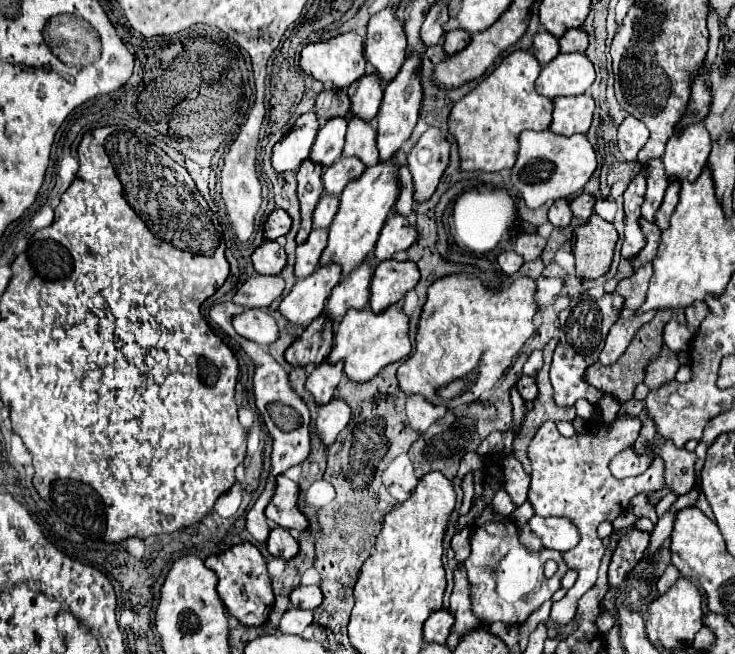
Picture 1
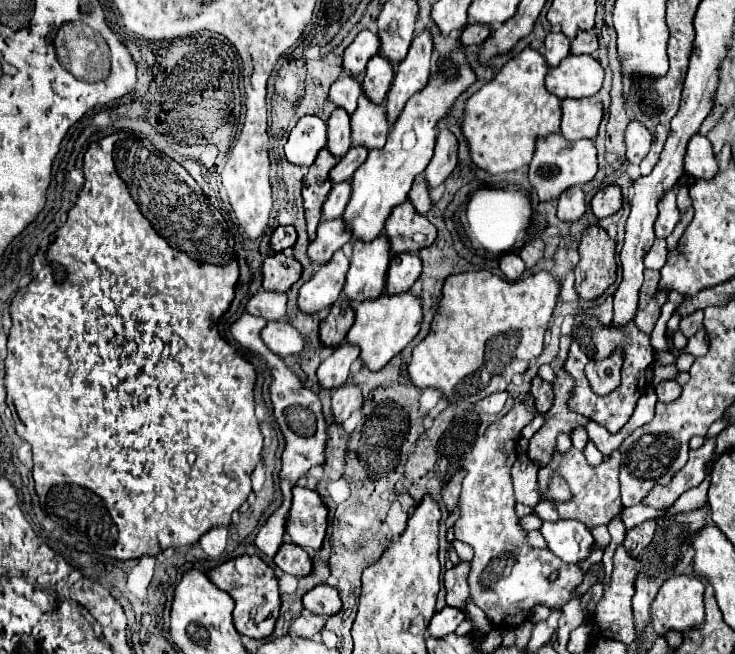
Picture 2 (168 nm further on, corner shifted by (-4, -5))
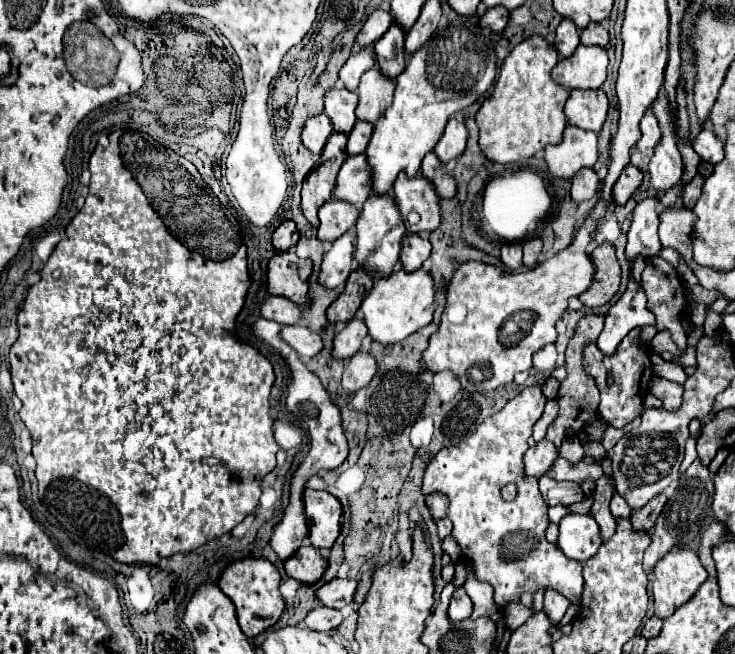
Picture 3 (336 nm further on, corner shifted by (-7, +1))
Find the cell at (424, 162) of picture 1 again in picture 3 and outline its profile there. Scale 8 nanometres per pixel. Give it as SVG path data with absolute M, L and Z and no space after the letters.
M452 117L444 129L444 135L434 147L434 153L440 157L442 163L448 163L450 159L462 155L462 151L466 149L466 139L468 139L468 131L464 121L458 117Z

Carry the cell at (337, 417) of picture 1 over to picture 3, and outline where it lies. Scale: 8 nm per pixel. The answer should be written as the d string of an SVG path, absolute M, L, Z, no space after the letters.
M358 351L354 353L344 367L344 375L342 375L342 387L346 393L356 393L358 389L366 387L370 383L370 379L376 373L376 359L370 353Z

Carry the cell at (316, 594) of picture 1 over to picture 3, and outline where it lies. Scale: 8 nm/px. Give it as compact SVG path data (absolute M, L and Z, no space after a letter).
M336 577L318 589L318 601L322 605L342 609L344 605L352 603L356 587L358 587L358 583L354 579L338 579Z

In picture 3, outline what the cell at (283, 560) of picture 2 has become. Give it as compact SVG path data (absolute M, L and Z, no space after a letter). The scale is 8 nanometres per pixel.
M312 545L308 547L300 547L286 563L286 575L304 583L304 585L314 585L316 581L320 581L320 577L324 575L328 567L328 561L320 555L320 551Z

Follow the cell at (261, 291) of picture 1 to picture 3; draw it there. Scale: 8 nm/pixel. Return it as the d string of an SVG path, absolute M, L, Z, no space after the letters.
M270 295L262 305L262 317L280 325L296 325L300 321L300 309L290 299Z

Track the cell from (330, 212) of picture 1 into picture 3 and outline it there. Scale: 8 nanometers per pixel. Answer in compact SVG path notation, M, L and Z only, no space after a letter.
M366 153L350 155L342 165L334 189L334 197L350 201L356 207L362 207L372 193L372 169L368 165Z

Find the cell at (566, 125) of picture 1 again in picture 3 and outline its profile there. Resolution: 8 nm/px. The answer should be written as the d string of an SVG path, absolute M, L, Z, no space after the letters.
M574 89L566 101L564 113L570 125L600 133L608 113L606 93L602 89L594 89L594 91Z

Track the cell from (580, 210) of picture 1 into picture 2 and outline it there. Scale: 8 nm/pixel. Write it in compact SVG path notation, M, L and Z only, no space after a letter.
M617 185L601 187L591 199L591 211L597 219L609 217L621 209L621 189Z

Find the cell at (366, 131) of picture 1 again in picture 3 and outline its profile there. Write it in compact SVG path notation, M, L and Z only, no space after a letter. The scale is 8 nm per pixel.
M378 65L368 69L358 85L358 107L356 107L356 117L362 121L376 123L378 117L390 107L390 101L394 97L394 81L386 77Z

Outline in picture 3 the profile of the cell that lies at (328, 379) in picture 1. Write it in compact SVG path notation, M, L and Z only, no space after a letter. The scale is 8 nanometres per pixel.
M356 315L334 337L334 357L338 359L352 357L360 349L360 343L364 337L366 337L366 325L362 321L362 315Z

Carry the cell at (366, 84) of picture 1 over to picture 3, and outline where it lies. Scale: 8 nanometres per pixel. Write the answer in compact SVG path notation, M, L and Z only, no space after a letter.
M392 23L390 29L374 43L376 63L388 77L396 77L406 67L404 37L404 29L398 23Z

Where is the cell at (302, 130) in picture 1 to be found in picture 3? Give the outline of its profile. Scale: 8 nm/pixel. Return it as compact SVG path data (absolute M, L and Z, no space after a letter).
M320 113L320 115L316 115L316 117L312 117L312 119L306 121L304 131L302 131L302 143L312 153L320 155L322 149L324 149L324 145L326 145L326 139L330 135L332 135L332 123L330 123L330 119L324 113Z

